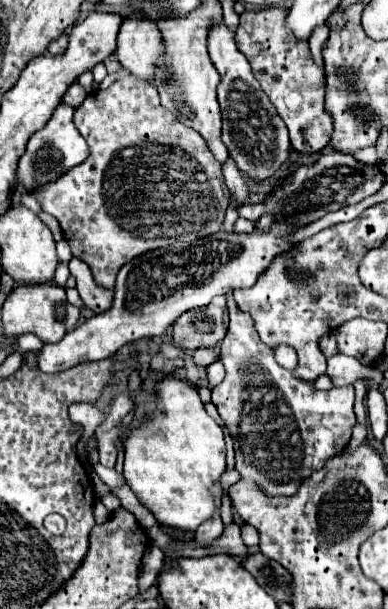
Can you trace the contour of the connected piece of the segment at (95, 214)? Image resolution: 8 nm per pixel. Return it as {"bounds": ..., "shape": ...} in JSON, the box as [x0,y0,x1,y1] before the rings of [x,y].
{"bounds":[33,73,229,289],"shape":[[[125,73],[109,89],[93,89],[75,109],[75,127],[87,139],[91,155],[61,179],[33,191],[33,195],[41,209],[59,221],[73,255],[91,267],[101,287],[113,289],[119,267],[145,251],[169,247],[177,241],[201,239],[221,229],[229,205],[229,191],[225,191],[225,179],[221,179],[221,163],[197,131],[185,127],[159,103],[153,83],[133,79],[133,75]]]}

